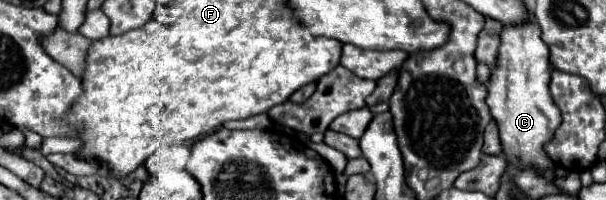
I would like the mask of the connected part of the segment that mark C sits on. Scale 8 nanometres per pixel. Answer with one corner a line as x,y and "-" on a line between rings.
530,21
530,25
504,25
496,65
486,83
486,105
500,129
500,139
508,161
518,167
536,165
542,175
552,179
550,167
554,165
544,151
544,143
548,143
552,133
558,129
560,109
550,97
548,81
548,45
540,37
540,25
536,21

